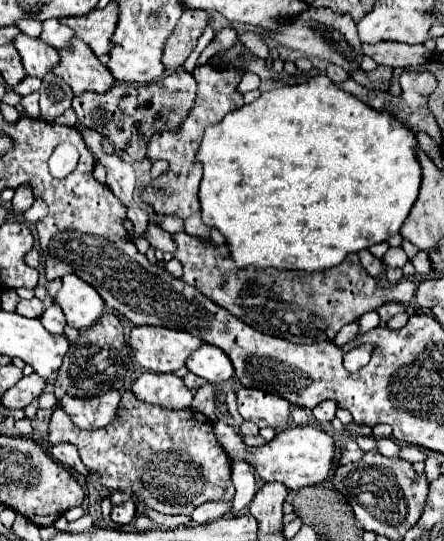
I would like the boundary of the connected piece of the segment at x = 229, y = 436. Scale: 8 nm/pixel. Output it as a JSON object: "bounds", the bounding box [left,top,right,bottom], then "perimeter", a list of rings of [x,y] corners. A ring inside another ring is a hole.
{"bounds":[213,420,335,490],"perimeter":[[[213,420],[213,430],[215,436],[219,438],[219,444],[227,450],[227,456],[231,460],[243,460],[251,464],[263,482],[281,482],[289,490],[299,490],[303,486],[313,486],[327,480],[333,468],[333,456],[335,456],[333,438],[323,430],[319,430],[317,426],[295,426],[295,428],[281,430],[275,434],[271,442],[259,448],[245,446],[241,434],[237,434],[237,428],[221,420]]]}

